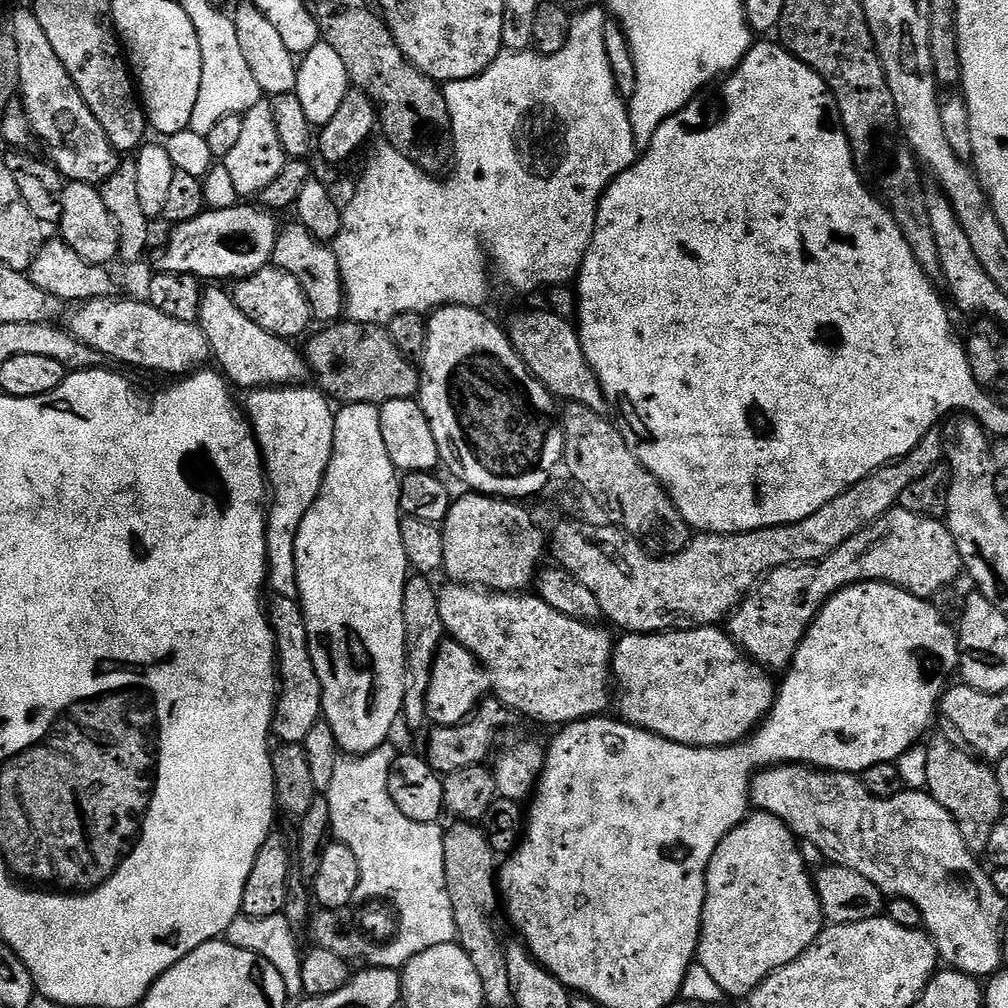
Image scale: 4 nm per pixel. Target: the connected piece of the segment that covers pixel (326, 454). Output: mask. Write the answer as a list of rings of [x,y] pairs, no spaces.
[[[269,386],[266,388],[254,388],[245,396],[248,397],[246,397],[245,400],[242,400],[242,408],[254,429],[256,442],[260,445],[260,455],[264,458],[266,488],[270,493],[270,503],[266,508],[266,523],[264,526],[266,554],[268,555],[268,579],[266,584],[269,589],[273,588],[273,593],[275,593],[276,596],[295,600],[300,595],[300,591],[298,590],[298,574],[296,573],[296,559],[294,558],[294,546],[296,545],[296,539],[298,538],[298,526],[302,526],[302,518],[306,514],[306,510],[308,510],[316,500],[316,496],[320,492],[320,487],[324,481],[324,475],[326,474],[328,463],[332,457],[332,451],[334,450],[334,422],[336,421],[336,412],[334,411],[334,408],[331,408],[333,405],[330,403],[329,397],[325,396],[323,392],[312,386]]]

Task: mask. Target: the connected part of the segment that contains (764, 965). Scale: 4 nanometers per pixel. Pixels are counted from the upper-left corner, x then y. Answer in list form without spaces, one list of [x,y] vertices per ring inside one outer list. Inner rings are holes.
[[[756,810],[722,838],[714,850],[714,858],[710,858],[696,955],[698,963],[722,986],[725,997],[751,996],[770,973],[799,958],[826,927],[814,876],[811,871],[808,873],[799,846],[797,837],[778,818]]]

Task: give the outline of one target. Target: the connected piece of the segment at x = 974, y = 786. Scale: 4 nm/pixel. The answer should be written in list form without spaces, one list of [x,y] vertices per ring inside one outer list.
[[[944,736],[927,741],[926,791],[954,818],[970,851],[984,854],[988,851],[990,830],[994,830],[1001,816],[1005,815],[1006,801],[1002,798],[1002,790],[998,790],[995,771],[977,759],[971,751],[956,744],[951,744]]]

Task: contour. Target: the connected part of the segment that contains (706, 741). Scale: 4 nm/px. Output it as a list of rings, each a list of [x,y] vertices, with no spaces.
[[[705,626],[702,628],[685,628],[683,630],[673,630],[671,632],[650,632],[647,634],[624,634],[621,635],[621,640],[617,639],[615,641],[614,647],[612,649],[612,658],[610,661],[610,676],[614,681],[614,704],[620,707],[620,712],[618,712],[619,719],[623,720],[626,724],[633,724],[636,728],[642,728],[646,732],[652,732],[655,736],[661,736],[667,740],[674,741],[675,744],[685,744],[691,748],[726,748],[730,744],[739,744],[741,740],[752,735],[754,729],[759,725],[760,721],[767,716],[768,711],[772,708],[772,704],[776,700],[776,694],[778,691],[777,681],[771,680],[769,673],[765,669],[761,668],[759,664],[755,663],[751,656],[744,655],[744,652],[736,645],[736,641],[732,639],[731,635],[723,627],[720,626]]]

